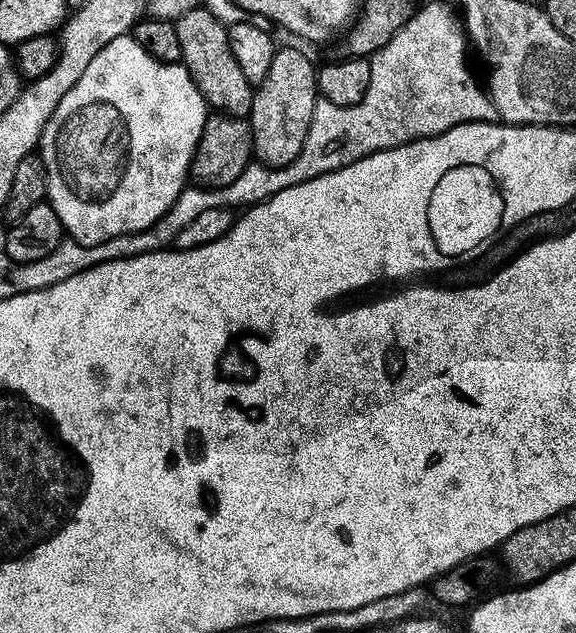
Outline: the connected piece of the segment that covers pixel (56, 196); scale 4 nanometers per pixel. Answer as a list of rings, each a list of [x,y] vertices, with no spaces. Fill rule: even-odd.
[[[131,34],[114,38],[114,42],[98,50],[82,78],[58,102],[38,145],[38,155],[45,165],[60,164],[60,180],[65,188],[49,187],[46,200],[57,212],[63,231],[79,244],[94,246],[154,226],[186,187],[192,155],[209,115],[203,94],[183,64],[158,62],[134,42]]]

